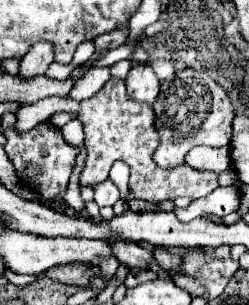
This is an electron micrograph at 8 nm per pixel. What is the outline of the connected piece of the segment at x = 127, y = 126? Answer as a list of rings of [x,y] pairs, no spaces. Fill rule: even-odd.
[[[109,79],[101,91],[97,91],[91,99],[75,101],[69,97],[47,97],[31,105],[21,105],[17,113],[17,131],[27,131],[33,129],[37,123],[47,121],[49,115],[67,111],[77,115],[77,119],[83,123],[85,131],[85,149],[87,149],[87,159],[85,167],[79,175],[79,187],[97,187],[103,183],[109,175],[111,165],[121,159],[131,167],[131,179],[129,179],[129,191],[133,193],[135,199],[143,199],[149,203],[165,201],[165,199],[177,199],[181,195],[199,199],[209,195],[219,183],[217,175],[209,171],[201,171],[189,165],[181,165],[175,169],[161,169],[155,167],[153,163],[153,151],[159,145],[159,135],[153,125],[153,109],[151,105],[145,103],[135,103],[127,99],[125,95],[125,81],[123,79]]]

